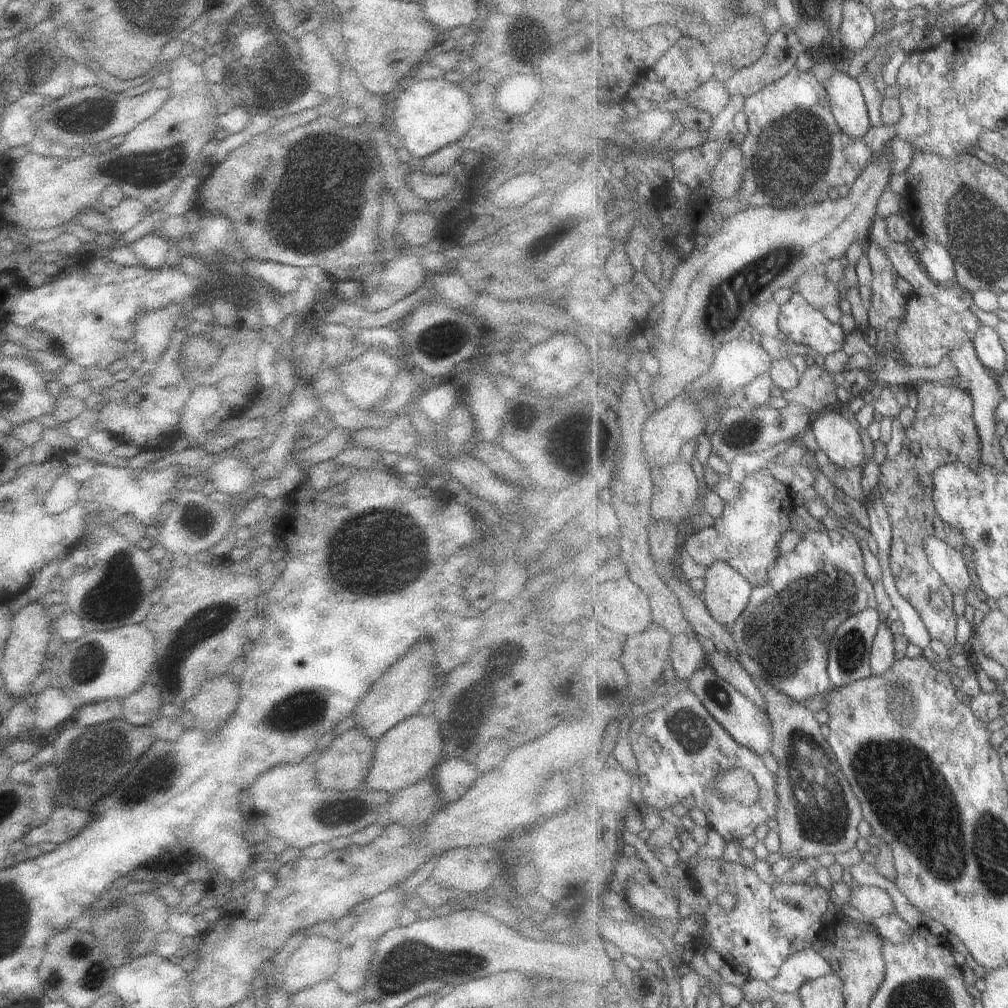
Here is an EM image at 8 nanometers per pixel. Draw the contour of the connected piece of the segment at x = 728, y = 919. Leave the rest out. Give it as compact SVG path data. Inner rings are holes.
M703 859L696 863L690 870L690 878L693 885L700 891L700 894L708 899L711 904L705 912L706 923L702 931L702 937L697 938L700 950L704 953L702 944L709 950L714 950L723 957L725 962L734 970L746 975L749 980L759 979L763 982L770 982L777 978L784 967L784 964L797 953L813 948L819 934L824 929L824 918L832 913L831 895L822 888L812 883L775 883L763 882L763 879L743 863L728 862L728 860ZM722 891L729 891L738 896L738 906L730 912L723 912L716 904L716 895Z

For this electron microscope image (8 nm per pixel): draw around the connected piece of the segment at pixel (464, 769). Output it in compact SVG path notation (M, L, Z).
M445 756L434 770L432 778L437 783L442 800L455 802L470 790L479 775L473 763Z

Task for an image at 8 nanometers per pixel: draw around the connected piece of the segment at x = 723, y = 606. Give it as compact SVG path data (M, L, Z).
M718 562L709 568L703 596L712 617L726 626L734 625L751 605L754 584L729 563Z

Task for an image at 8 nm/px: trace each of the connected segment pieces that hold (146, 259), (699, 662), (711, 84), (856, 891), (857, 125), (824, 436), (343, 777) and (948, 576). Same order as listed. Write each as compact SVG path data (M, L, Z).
M151 233L127 245L146 269L158 269L166 263L171 241L162 233Z
M681 633L673 639L671 660L679 680L688 681L708 665L708 653L697 633Z
M712 79L702 84L700 88L696 88L692 92L682 96L685 107L699 108L700 110L710 112L713 117L718 116L731 103L730 92L728 92L728 84L726 81Z
M873 885L851 886L850 905L871 919L897 913L895 899L886 890Z
M836 71L825 82L830 92L830 103L836 121L847 134L860 137L869 134L871 129L868 104L856 77Z
M824 410L812 426L820 449L838 467L849 470L864 462L858 425L859 422L850 422L845 414Z
M356 726L336 736L314 764L317 768L317 780L320 787L343 792L360 790L360 786L365 783L370 768L373 766L376 746L377 742Z
M936 536L925 539L924 549L931 566L941 575L954 595L961 592L966 594L973 582L962 549Z

